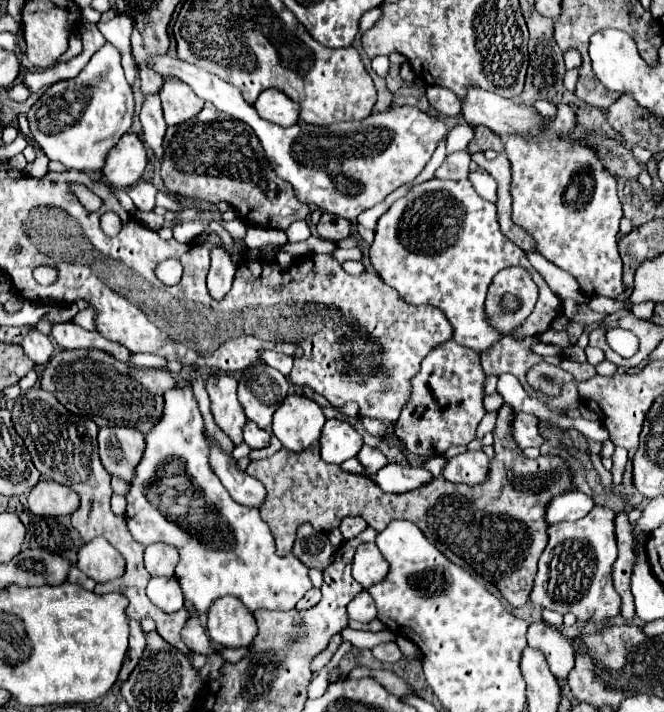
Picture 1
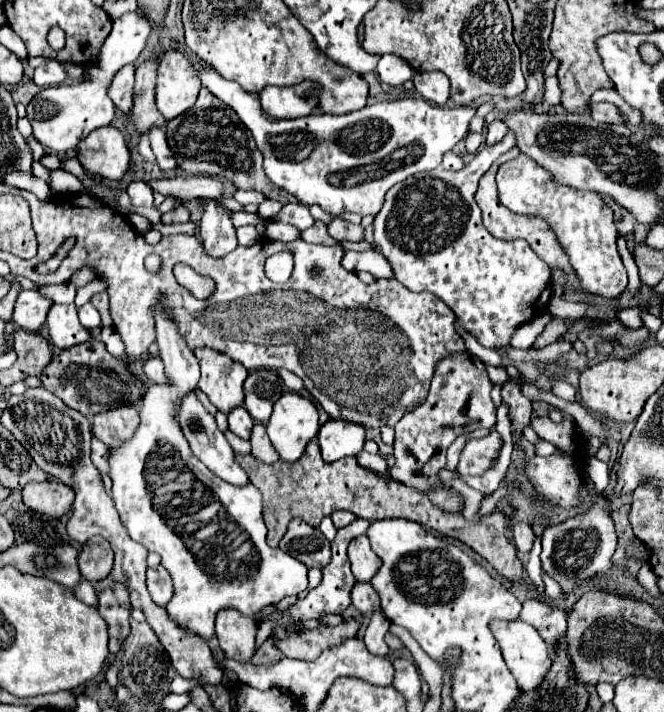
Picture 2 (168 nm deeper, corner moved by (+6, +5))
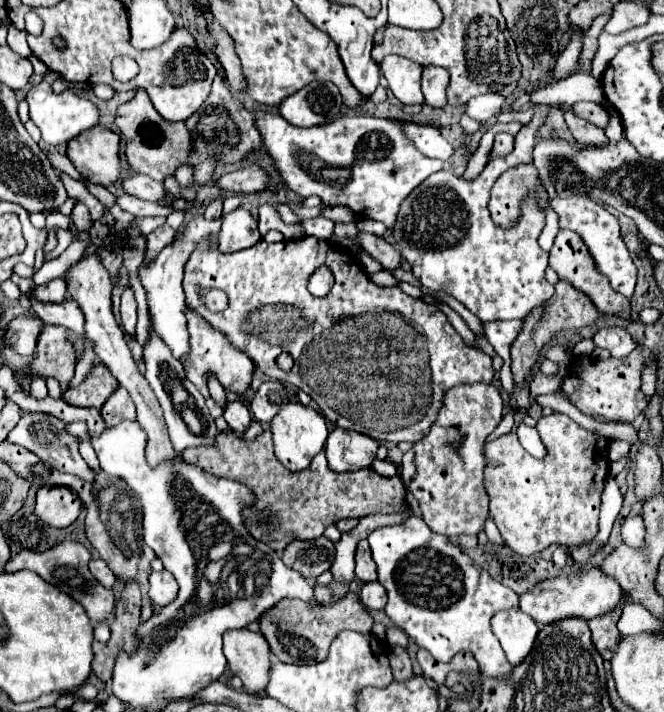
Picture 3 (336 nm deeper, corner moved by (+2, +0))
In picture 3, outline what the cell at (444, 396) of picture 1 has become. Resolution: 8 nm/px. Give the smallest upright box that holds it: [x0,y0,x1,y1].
[400,382,504,538]

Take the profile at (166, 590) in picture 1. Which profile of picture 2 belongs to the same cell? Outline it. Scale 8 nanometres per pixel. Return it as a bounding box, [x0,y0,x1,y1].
[148,565,172,605]

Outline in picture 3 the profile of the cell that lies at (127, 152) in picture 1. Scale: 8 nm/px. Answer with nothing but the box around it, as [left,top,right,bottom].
[68,126,120,188]

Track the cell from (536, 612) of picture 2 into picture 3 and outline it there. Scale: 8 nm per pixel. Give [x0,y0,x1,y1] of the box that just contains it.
[520,568,622,626]

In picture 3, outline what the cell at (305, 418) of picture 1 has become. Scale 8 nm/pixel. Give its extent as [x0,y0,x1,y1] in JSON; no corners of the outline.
[270,402,328,472]

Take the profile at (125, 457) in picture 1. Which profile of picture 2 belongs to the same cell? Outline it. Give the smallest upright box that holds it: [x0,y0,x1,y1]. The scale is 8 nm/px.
[92,405,140,447]

